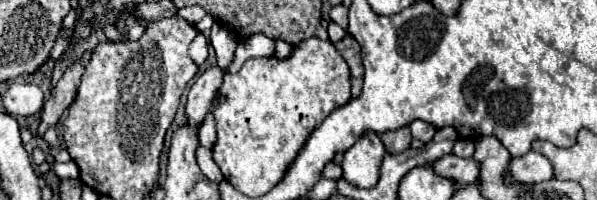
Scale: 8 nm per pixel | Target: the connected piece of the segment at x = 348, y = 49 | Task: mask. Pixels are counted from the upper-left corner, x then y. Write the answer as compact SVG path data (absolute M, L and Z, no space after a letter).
M346 36L346 40L338 42L338 50L344 56L344 60L348 62L350 72L352 72L352 98L358 98L362 92L362 82L364 82L364 66L362 66L362 58L360 58L360 44L352 36Z

